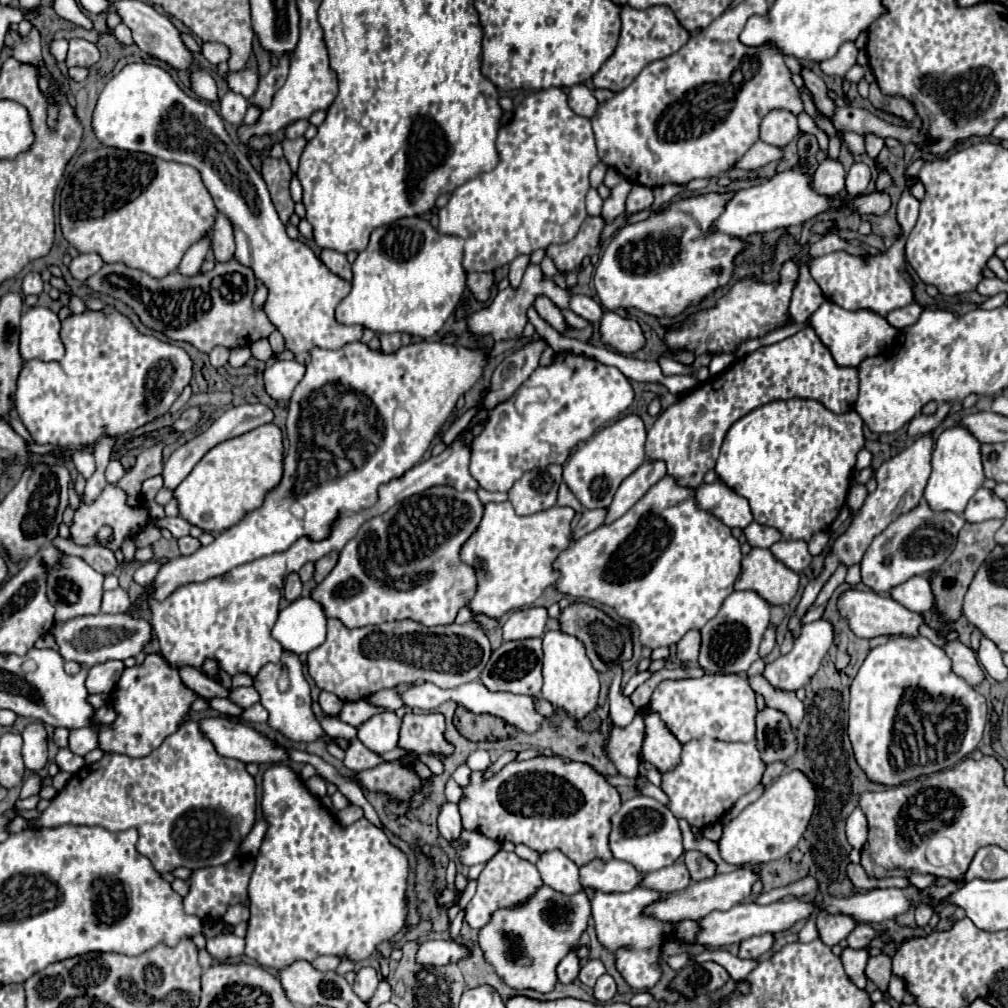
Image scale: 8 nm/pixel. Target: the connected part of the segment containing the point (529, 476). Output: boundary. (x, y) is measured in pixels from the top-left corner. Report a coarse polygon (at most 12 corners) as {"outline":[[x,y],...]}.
{"outline":[[561,466],[525,472],[509,490],[519,516],[557,504]]}

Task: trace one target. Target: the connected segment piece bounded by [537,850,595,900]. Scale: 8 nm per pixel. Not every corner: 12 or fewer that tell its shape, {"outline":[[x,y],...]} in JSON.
{"outline":[[553,850],[537,860],[543,884],[563,894],[587,892],[579,866]]}

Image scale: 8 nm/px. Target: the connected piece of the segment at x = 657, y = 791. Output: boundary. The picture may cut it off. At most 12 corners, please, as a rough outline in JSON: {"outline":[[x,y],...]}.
{"outline":[[645,784],[641,794],[667,804],[667,794],[659,786]]}

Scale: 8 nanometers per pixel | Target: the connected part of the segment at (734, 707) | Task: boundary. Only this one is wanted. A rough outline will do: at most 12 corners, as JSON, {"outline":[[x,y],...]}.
{"outline":[[739,674],[663,680],[651,696],[681,742],[751,742]]}

